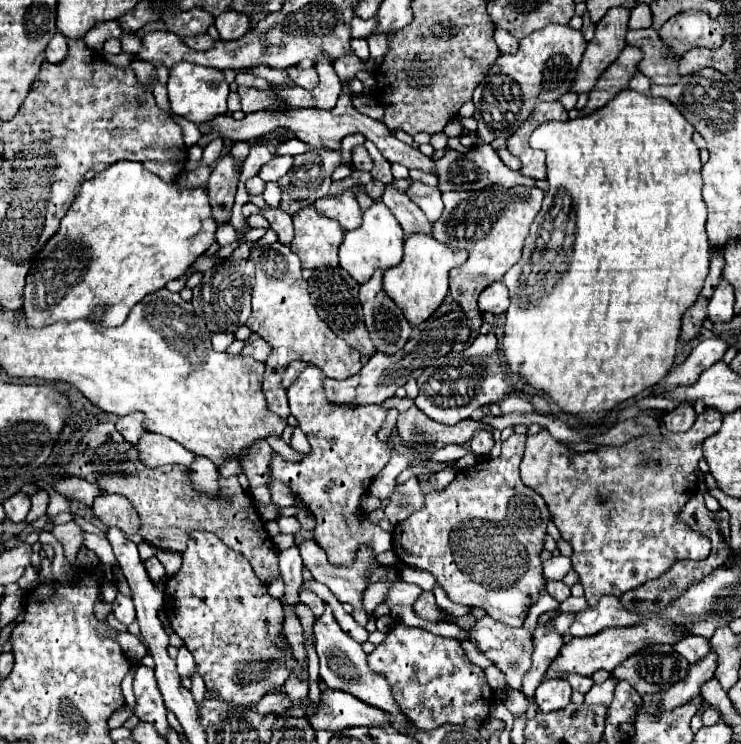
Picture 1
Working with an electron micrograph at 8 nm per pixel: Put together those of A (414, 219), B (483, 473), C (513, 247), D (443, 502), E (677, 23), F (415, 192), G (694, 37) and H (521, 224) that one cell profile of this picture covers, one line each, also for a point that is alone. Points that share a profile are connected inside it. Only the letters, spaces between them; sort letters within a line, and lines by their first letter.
A
B D
C H
E G
F

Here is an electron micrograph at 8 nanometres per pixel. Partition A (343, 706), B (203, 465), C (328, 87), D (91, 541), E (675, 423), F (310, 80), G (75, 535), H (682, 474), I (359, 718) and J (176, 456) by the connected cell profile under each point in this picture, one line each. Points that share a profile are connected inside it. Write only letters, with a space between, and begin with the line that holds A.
A I
B
C
D
E
F
G
H
J

